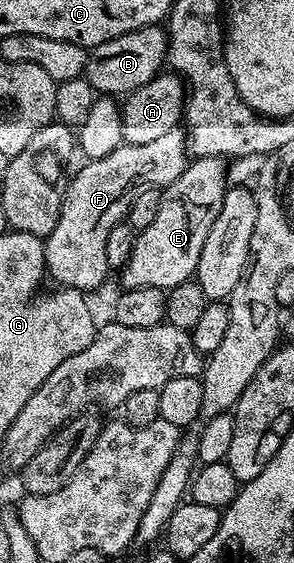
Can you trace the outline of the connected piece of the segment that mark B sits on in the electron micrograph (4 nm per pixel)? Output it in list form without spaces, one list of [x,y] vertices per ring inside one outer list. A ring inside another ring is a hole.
[[[157,24],[128,31],[128,35],[120,35],[116,39],[108,39],[108,43],[95,45],[86,58],[84,81],[87,81],[98,95],[125,95],[136,91],[163,72],[167,64],[167,40],[167,30]]]

